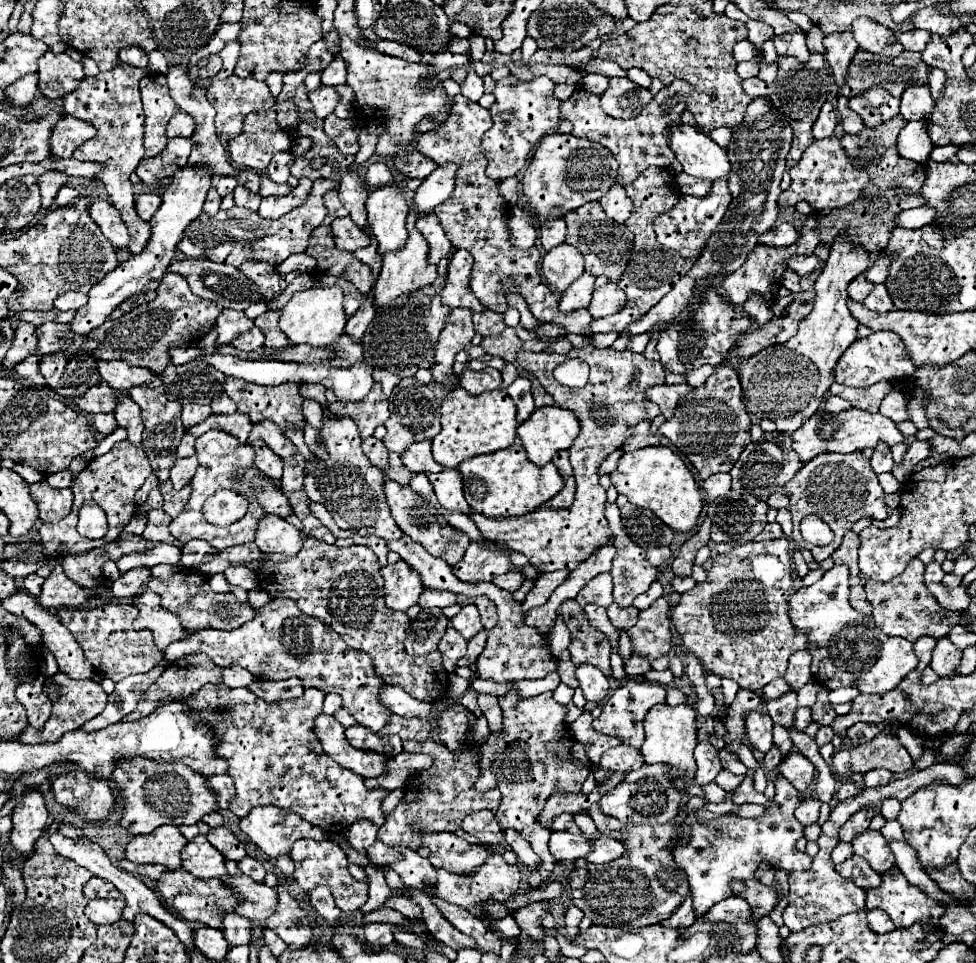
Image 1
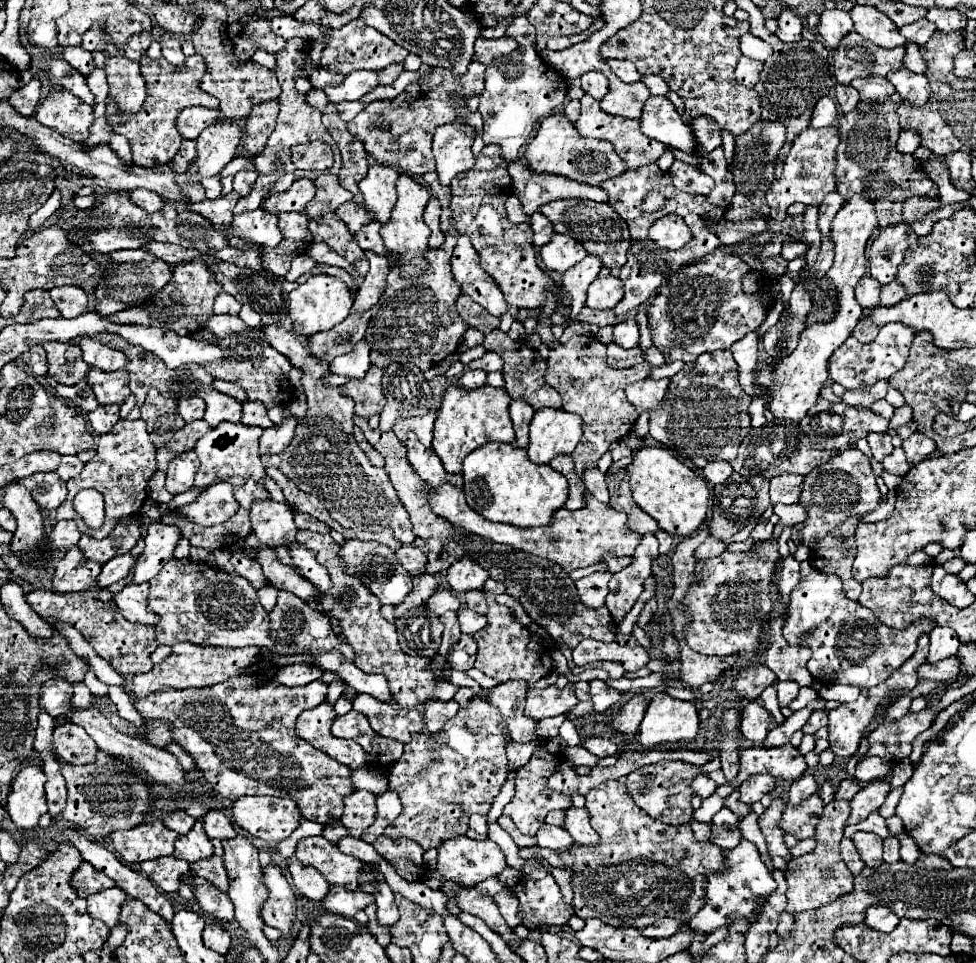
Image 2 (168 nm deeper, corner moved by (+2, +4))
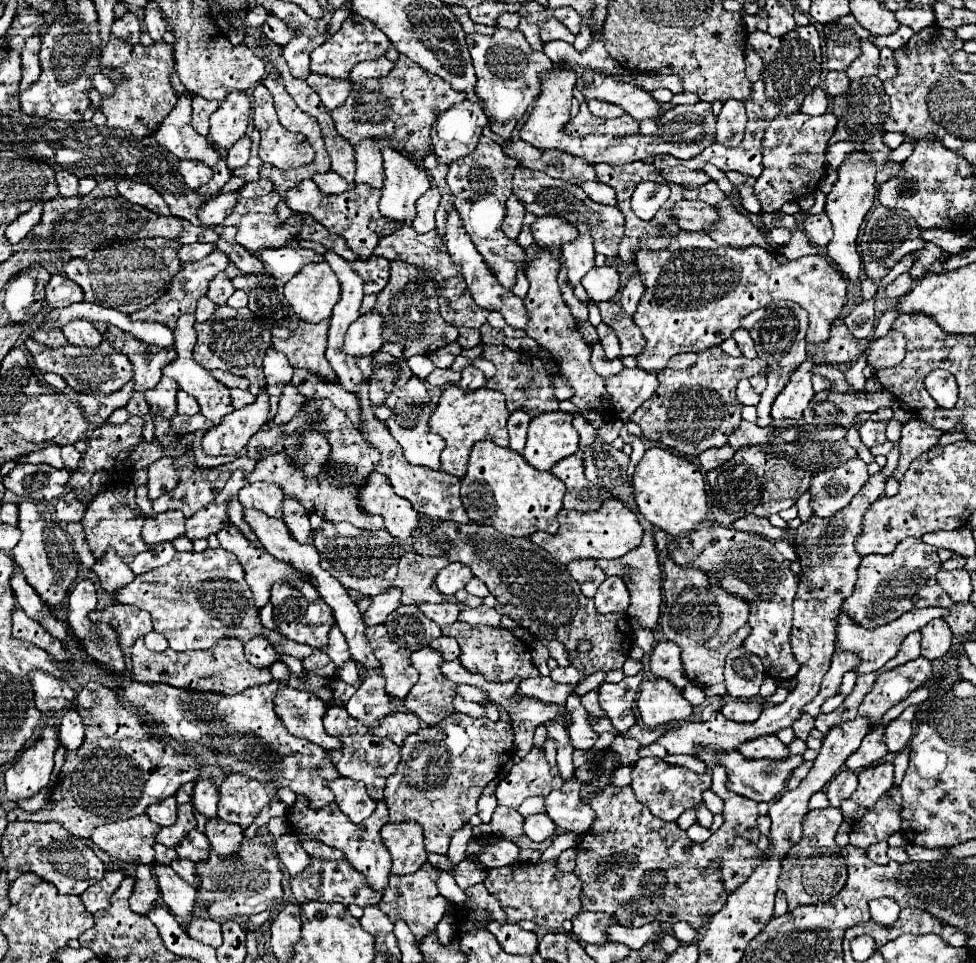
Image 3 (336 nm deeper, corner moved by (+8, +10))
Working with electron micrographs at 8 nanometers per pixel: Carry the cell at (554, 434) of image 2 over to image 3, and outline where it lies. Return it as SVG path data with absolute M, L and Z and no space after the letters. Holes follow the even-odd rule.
M564 411L536 415L528 427L528 439L522 451L524 459L540 471L550 471L556 461L576 453L578 433L572 419L574 417Z

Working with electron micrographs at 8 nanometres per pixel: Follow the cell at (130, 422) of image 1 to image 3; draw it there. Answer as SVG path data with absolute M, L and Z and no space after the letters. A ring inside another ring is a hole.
M26 339L26 347L32 353L34 363L42 373L48 371L58 373L78 393L94 393L94 395L114 393L132 379L132 365L128 357L112 351L112 345L108 345L108 341L104 341L100 349L76 349L72 345L68 345L66 349L48 349L46 345L40 345L34 339Z

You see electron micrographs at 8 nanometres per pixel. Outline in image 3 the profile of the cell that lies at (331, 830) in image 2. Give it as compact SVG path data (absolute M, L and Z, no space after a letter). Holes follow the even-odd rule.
M298 797L296 803L292 807L288 807L288 823L290 827L296 831L298 839L300 837L312 837L318 839L330 847L340 849L348 863L366 877L366 883L370 889L374 891L384 891L388 887L388 877L390 877L390 857L388 851L384 849L382 841L380 841L380 827L388 823L388 807L384 801L376 801L376 811L372 813L372 817L368 817L362 823L352 823L348 821L348 817L344 817L344 813L338 809L336 803L326 805L324 809L308 809L308 803L304 801L304 797Z

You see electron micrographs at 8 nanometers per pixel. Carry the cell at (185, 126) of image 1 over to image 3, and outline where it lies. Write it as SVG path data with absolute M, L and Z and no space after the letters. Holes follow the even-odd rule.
M198 95L192 99L192 127L200 135L208 133L208 117L218 109L218 105L220 105L218 101L208 101Z

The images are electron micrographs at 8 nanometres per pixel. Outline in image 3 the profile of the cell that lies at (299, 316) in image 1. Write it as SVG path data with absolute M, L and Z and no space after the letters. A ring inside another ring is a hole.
M326 261L308 263L286 283L284 297L298 319L320 323L332 315L332 307L340 301L340 283Z

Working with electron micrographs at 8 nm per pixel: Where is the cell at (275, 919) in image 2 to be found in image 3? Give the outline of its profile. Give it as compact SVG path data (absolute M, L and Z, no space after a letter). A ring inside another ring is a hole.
M262 837L254 841L244 839L244 849L240 849L238 859L222 861L216 853L210 853L210 859L204 865L196 865L200 873L198 881L198 899L196 899L196 917L202 919L230 919L238 915L256 915L262 911L276 911L282 905L282 869L276 853L264 845Z

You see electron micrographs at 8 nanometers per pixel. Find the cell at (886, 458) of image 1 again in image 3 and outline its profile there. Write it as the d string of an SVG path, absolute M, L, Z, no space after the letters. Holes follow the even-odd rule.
M864 421L862 427L860 427L860 439L866 447L874 447L874 445L882 445L886 443L886 423L884 421Z

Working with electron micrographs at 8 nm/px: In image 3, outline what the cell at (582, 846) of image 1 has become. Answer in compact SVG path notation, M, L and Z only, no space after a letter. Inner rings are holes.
M530 815L524 819L524 833L532 841L546 841L546 839L554 839L558 829L548 815Z

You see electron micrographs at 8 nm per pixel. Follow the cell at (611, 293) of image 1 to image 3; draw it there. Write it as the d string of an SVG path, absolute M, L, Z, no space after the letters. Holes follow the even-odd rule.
M594 267L584 279L582 285L592 301L610 301L620 287L620 277L614 267Z

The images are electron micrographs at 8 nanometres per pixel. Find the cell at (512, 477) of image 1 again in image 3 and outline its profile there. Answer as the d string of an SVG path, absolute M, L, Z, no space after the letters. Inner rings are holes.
M490 439L474 443L460 489L466 513L474 523L492 525L510 537L528 537L534 531L556 533L556 513L562 507L564 493L566 485L550 471L534 469L520 453L498 447Z

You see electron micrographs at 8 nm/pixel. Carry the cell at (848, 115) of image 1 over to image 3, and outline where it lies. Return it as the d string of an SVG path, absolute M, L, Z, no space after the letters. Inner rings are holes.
M828 71L824 79L824 87L830 97L840 97L840 93L844 93L850 87L850 79L842 71Z

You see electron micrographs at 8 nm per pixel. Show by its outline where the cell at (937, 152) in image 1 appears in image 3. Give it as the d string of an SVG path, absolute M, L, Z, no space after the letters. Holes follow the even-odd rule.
M904 141L898 149L894 149L892 151L892 161L906 161L910 155L912 155L912 151L914 151L914 147L912 147L912 141Z

